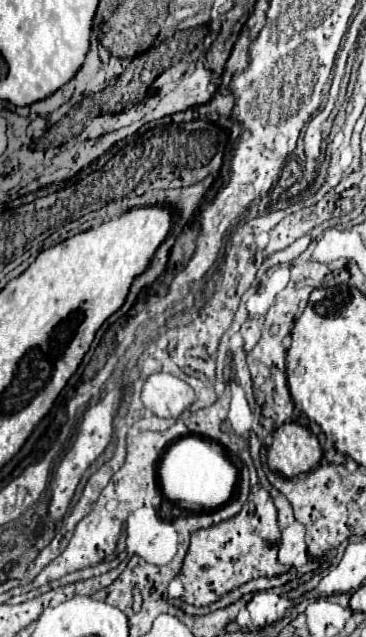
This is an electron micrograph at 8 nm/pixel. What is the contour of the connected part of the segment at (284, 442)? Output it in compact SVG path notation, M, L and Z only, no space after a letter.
M285 423L275 429L273 443L269 447L269 469L295 477L317 467L321 459L321 447L317 437L299 423Z

